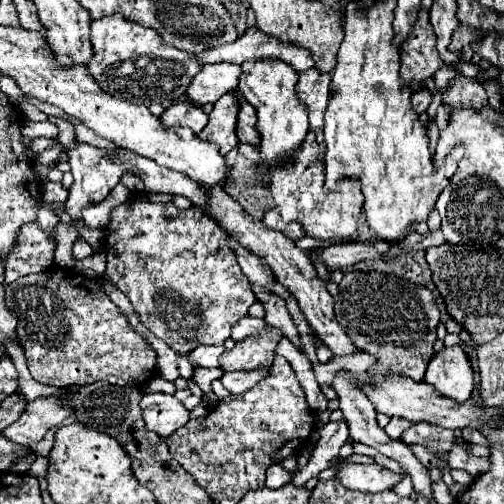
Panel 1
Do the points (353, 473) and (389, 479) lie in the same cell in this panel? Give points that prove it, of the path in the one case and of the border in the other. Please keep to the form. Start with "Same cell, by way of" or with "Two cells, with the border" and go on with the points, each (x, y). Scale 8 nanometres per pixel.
Same cell, by way of (374, 484)

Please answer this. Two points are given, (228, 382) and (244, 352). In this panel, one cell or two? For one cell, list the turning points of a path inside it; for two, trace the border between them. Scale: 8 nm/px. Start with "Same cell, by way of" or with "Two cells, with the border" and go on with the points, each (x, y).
Two cells, with the border (224, 372), (239, 370), (256, 370), (259, 368), (270, 367)

